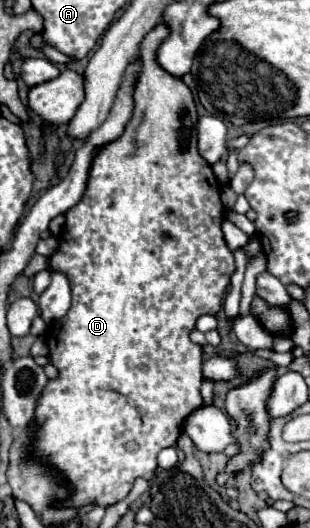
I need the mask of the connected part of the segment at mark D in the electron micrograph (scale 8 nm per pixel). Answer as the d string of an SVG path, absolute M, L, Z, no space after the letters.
M160 23L158 27L154 27L144 37L144 41L140 45L142 71L140 71L140 79L138 79L136 89L134 89L134 103L136 105L134 105L132 121L126 125L126 131L124 131L124 135L120 139L116 139L114 143L106 145L104 149L100 149L96 153L94 161L92 161L86 193L80 199L80 203L74 205L66 213L66 227L64 227L64 233L60 237L60 247L50 259L50 267L66 273L66 277L70 279L70 285L72 285L72 307L68 309L68 313L60 321L50 325L50 329L48 329L46 345L50 349L50 361L54 363L54 367L58 367L60 375L58 375L58 379L48 381L48 385L42 391L42 397L40 397L38 405L36 405L34 421L38 423L38 431L36 431L34 453L40 455L42 461L48 463L50 467L54 467L60 473L64 473L66 479L70 479L70 489L74 493L72 493L70 501L64 501L62 505L82 507L86 503L98 503L102 507L108 507L112 503L118 503L120 499L124 499L130 493L134 479L138 479L138 477L152 479L154 477L158 451L164 449L164 447L176 445L176 439L180 435L182 423L186 421L186 417L196 407L202 405L202 395L200 395L200 385L202 385L202 347L192 343L188 335L190 335L190 331L194 331L196 319L200 315L218 313L218 309L222 307L222 297L226 293L230 277L232 277L234 269L236 269L234 253L228 249L228 245L224 241L224 235L222 235L222 229L220 229L222 219L224 219L224 207L222 207L222 201L220 201L220 183L218 183L216 175L212 173L212 167L200 157L198 147L196 147L198 115L196 115L196 105L194 105L192 93L182 83L182 79L172 77L170 73L166 73L156 63L156 49L166 39L166 35L168 35L168 27L164 27Z

